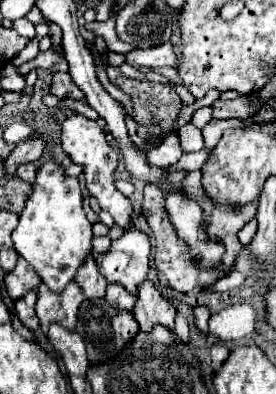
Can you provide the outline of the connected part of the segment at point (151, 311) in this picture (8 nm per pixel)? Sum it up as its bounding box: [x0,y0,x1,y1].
[133,280,175,330]

